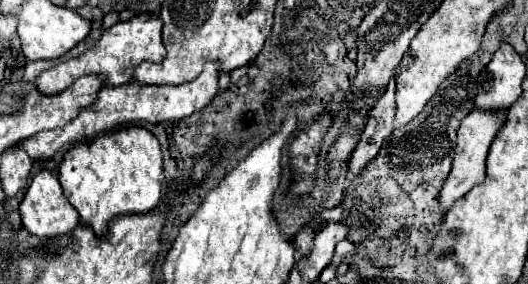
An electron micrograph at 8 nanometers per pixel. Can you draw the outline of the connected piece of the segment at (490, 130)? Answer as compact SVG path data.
M474 109L468 113L468 117L462 119L460 127L458 127L458 145L456 145L456 155L454 155L454 163L452 163L452 171L442 187L442 195L440 195L440 205L442 209L450 209L454 205L456 199L460 199L462 195L466 195L474 185L484 181L484 161L490 149L492 139L496 137L496 133L502 129L506 111L482 111L482 109Z

